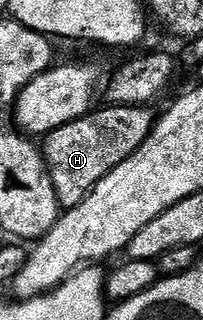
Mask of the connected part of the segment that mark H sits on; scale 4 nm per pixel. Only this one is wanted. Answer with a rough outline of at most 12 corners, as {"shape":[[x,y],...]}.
{"shape":[[109,105],[49,132],[57,195],[76,207],[136,152],[149,107]]}

